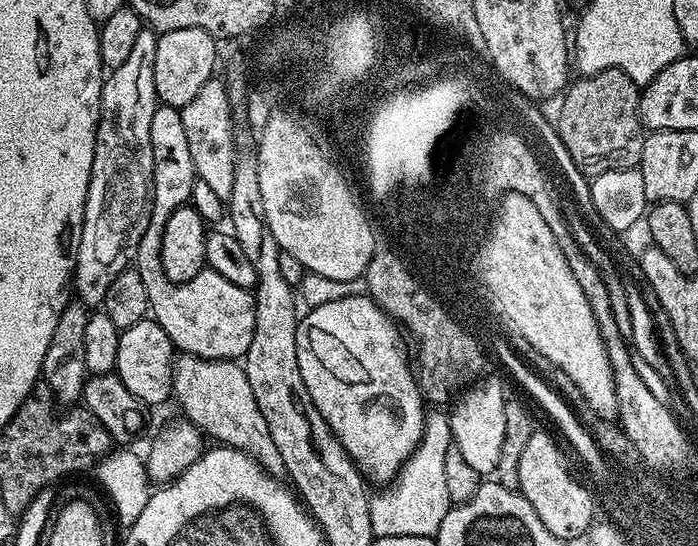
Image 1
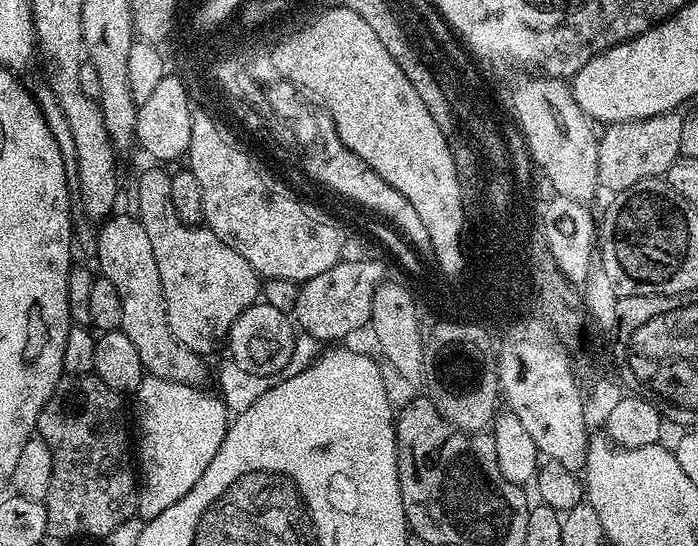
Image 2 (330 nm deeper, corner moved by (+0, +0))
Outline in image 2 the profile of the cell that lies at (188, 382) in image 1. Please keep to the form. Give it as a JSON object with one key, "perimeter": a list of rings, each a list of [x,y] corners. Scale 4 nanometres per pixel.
{"perimeter":[[[135,215],[109,216],[99,225],[96,233],[94,259],[96,259],[95,267],[99,275],[110,278],[110,282],[114,282],[115,288],[118,289],[118,298],[122,298],[122,322],[119,331],[124,332],[126,338],[130,338],[130,342],[134,342],[138,350],[138,358],[142,358],[145,373],[183,384],[203,385],[205,383],[203,380],[208,376],[207,370],[204,369],[205,361],[197,352],[192,352],[186,346],[182,346],[182,342],[174,338],[168,325],[162,294],[162,278],[158,278],[158,262],[154,262],[154,249],[150,247],[150,237],[146,235],[146,226],[142,226],[142,222]]]}

